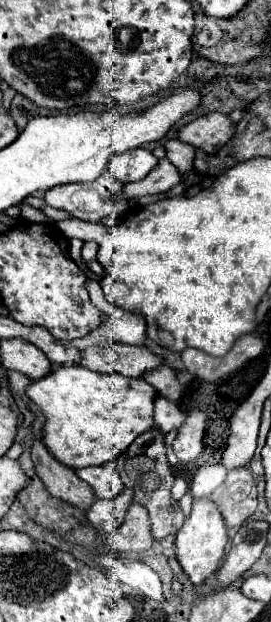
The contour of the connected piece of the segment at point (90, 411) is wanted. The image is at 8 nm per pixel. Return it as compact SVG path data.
M61 366L29 386L29 398L45 414L43 440L51 454L77 470L115 460L139 434L153 424L157 390L145 378L101 374L85 366Z

